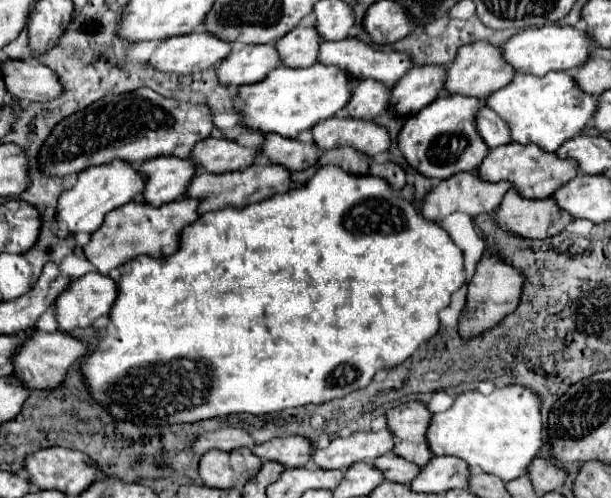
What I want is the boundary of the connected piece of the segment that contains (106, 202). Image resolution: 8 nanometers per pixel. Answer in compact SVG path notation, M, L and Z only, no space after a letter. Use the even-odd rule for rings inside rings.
M110 161L110 165L100 165L94 169L86 169L78 175L78 181L72 189L64 191L58 201L58 235L68 237L74 233L94 233L104 215L112 209L126 205L128 201L140 197L144 191L144 179L134 165L128 161Z

